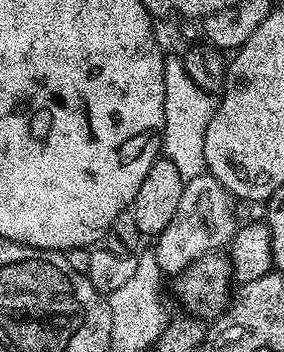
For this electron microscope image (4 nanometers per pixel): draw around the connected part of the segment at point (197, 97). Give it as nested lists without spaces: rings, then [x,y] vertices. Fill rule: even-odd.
[[[167,59],[162,69],[164,78],[164,126],[160,141],[161,151],[165,159],[176,166],[183,181],[191,180],[206,172],[204,162],[204,134],[208,130],[208,122],[216,107],[216,100],[211,93],[206,92],[184,70],[181,59]]]

